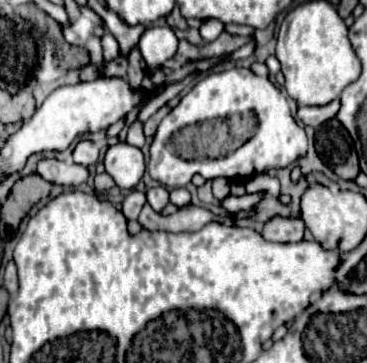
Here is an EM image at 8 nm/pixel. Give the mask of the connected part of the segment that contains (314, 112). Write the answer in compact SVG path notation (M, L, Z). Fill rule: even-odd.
M338 99L330 101L328 105L322 105L322 107L306 107L306 105L300 105L296 117L298 117L298 121L302 121L304 125L310 125L310 127L316 129L316 127L322 125L324 121L336 117L338 107L340 107L340 101L338 101Z

